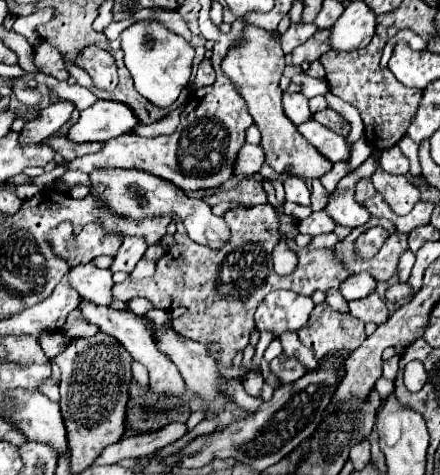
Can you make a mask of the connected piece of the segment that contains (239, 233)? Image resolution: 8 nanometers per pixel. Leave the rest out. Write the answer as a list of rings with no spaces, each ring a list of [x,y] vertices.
[[[270,203],[228,209],[222,217],[230,227],[230,241],[224,247],[214,251],[212,247],[194,243],[186,235],[184,225],[176,221],[176,243],[156,261],[156,273],[148,279],[134,281],[128,277],[122,283],[114,283],[112,295],[118,301],[146,297],[162,310],[184,307],[186,313],[172,321],[172,329],[186,339],[202,343],[206,349],[212,343],[218,345],[218,351],[208,349],[208,355],[212,355],[222,367],[232,367],[234,355],[248,345],[250,331],[254,329],[254,311],[270,291],[290,289],[300,295],[312,295],[316,289],[328,291],[330,287],[340,287],[350,273],[334,261],[332,249],[300,249],[294,239],[290,239],[288,243],[298,255],[298,265],[290,275],[278,275],[272,267],[270,255],[280,241],[280,233],[278,217]]]

